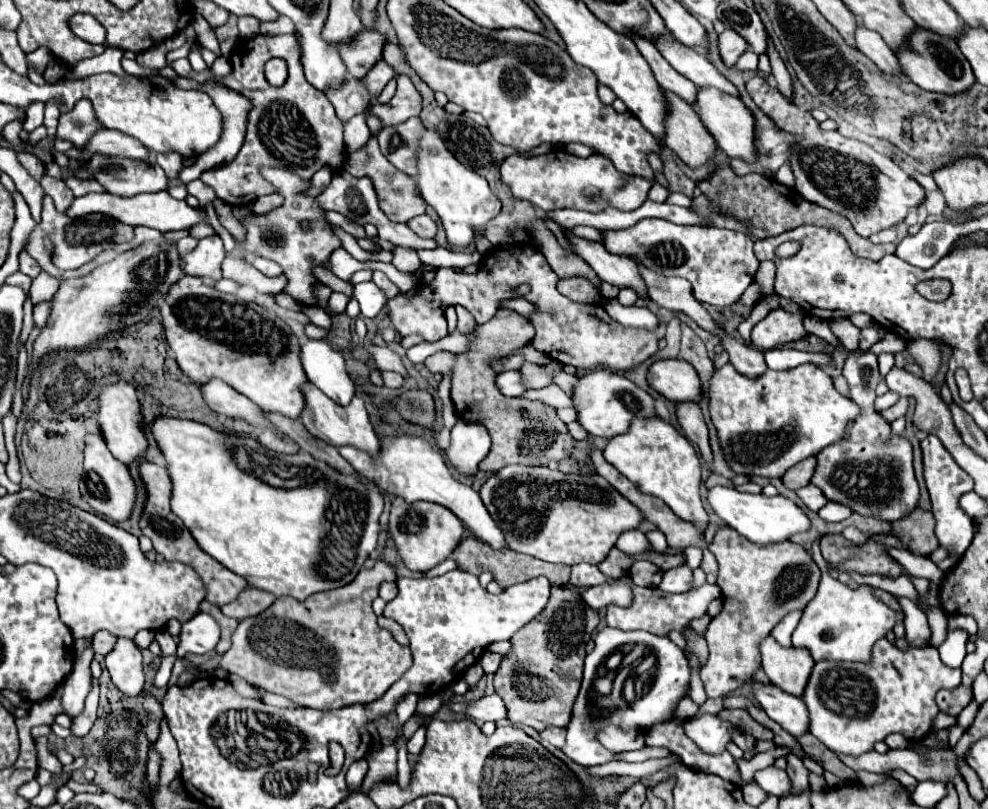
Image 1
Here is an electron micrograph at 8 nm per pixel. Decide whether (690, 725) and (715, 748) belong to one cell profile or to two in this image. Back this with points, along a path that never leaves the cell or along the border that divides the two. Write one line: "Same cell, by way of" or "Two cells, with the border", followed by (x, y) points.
Same cell, by way of (702, 738)

